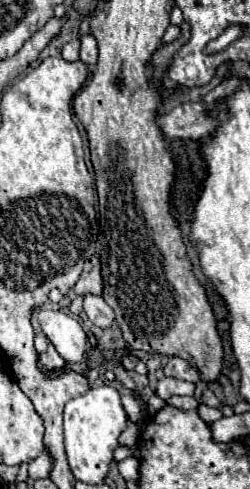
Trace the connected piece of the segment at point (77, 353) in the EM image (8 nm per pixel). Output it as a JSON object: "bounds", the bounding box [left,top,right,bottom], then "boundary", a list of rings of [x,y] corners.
{"bounds":[37,309,87,361],"boundary":[[[39,309],[37,319],[43,333],[65,361],[81,361],[85,357],[87,335],[77,319],[53,309]]]}

